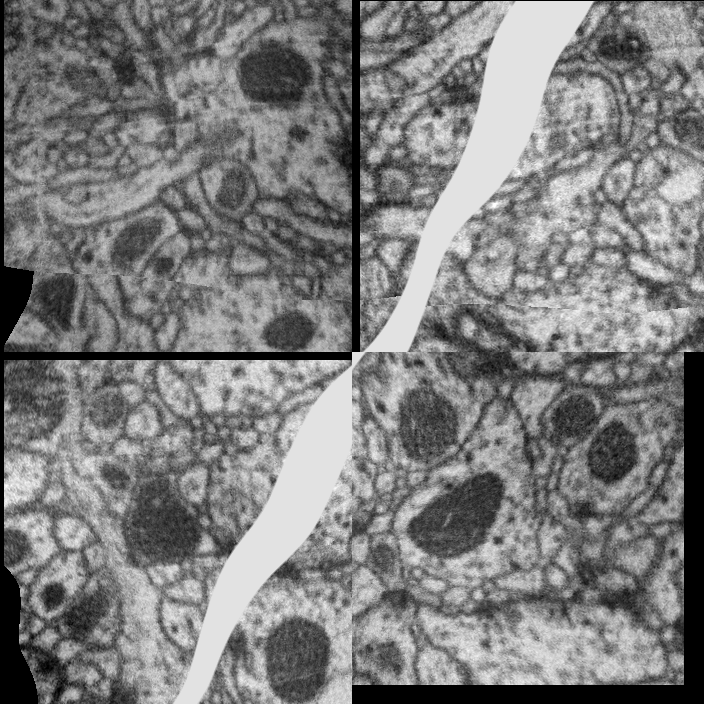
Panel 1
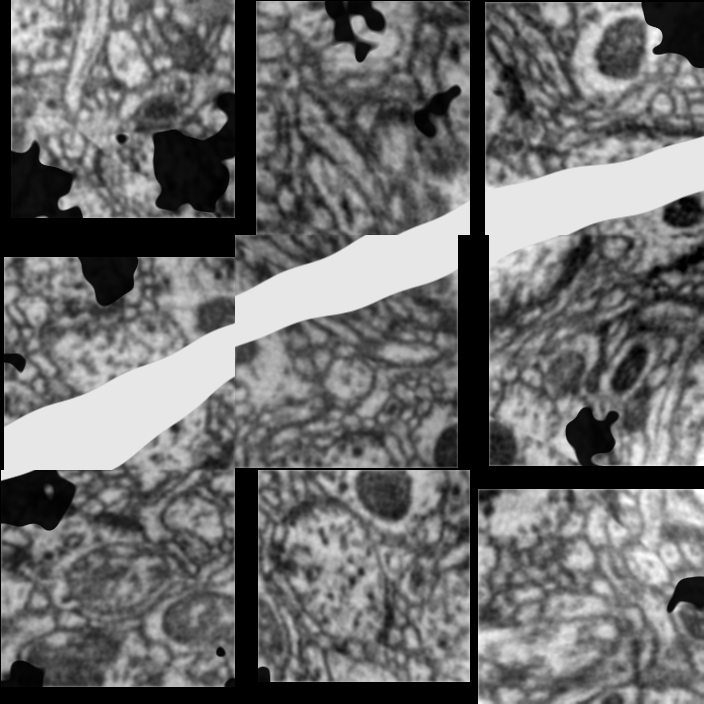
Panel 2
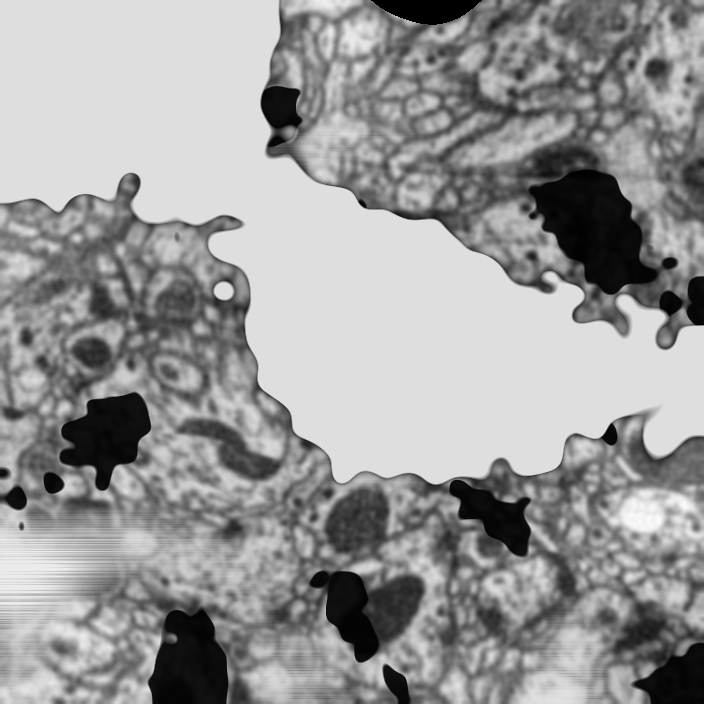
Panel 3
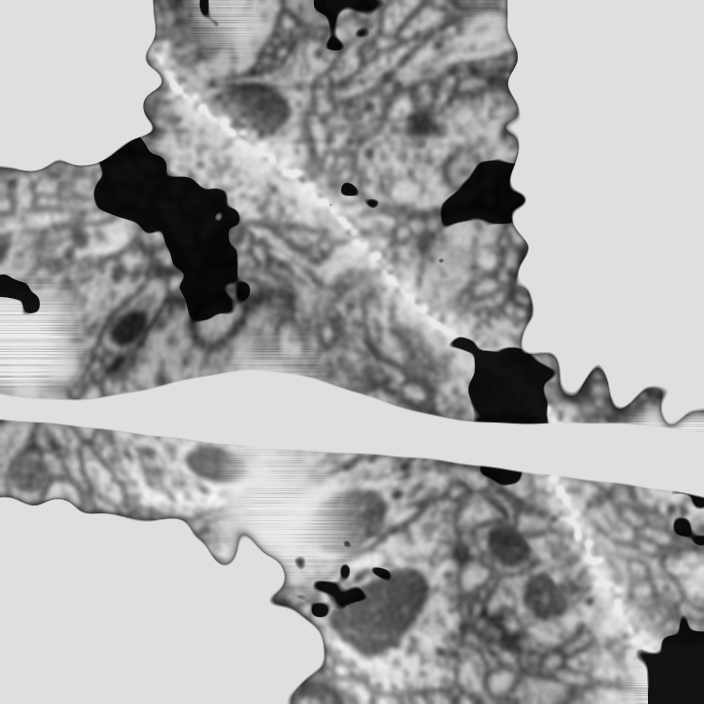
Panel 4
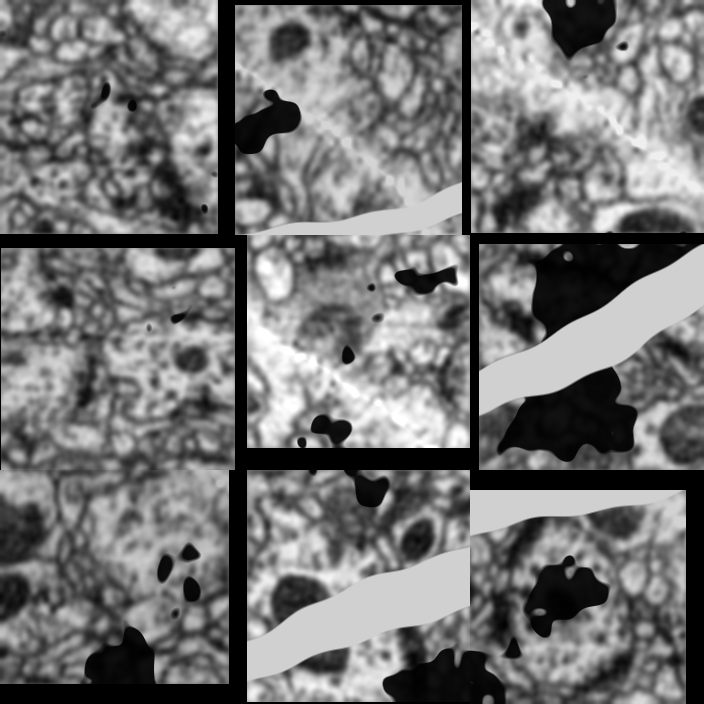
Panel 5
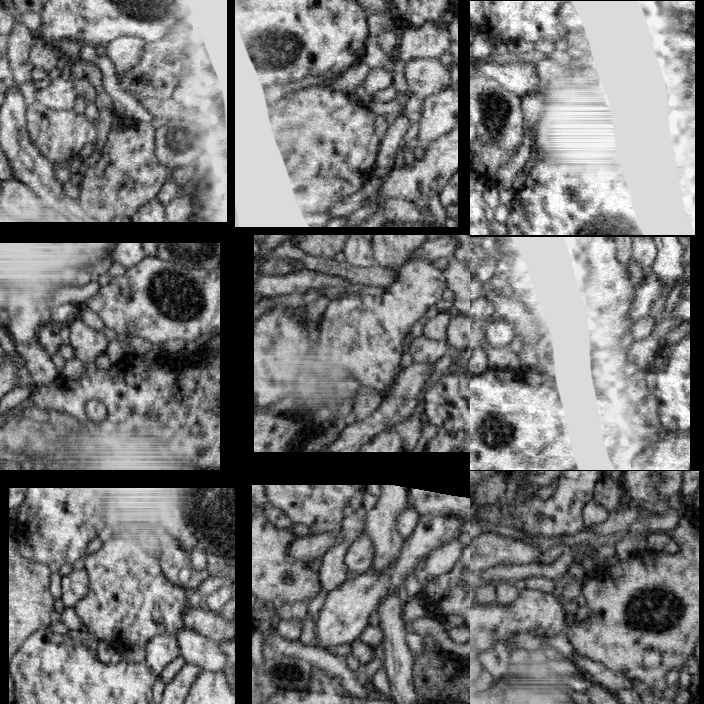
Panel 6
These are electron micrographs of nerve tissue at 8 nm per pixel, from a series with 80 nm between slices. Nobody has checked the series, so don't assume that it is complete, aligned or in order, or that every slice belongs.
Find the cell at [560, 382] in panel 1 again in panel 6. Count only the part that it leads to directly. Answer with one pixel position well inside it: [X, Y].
[426, 77]

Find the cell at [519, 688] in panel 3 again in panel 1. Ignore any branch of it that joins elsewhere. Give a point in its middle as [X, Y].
[662, 587]

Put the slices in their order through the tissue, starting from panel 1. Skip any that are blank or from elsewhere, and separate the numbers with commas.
1, 4, 3, 5, 2, 6

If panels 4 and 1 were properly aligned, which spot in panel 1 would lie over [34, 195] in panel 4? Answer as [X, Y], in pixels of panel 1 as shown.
[53, 163]

